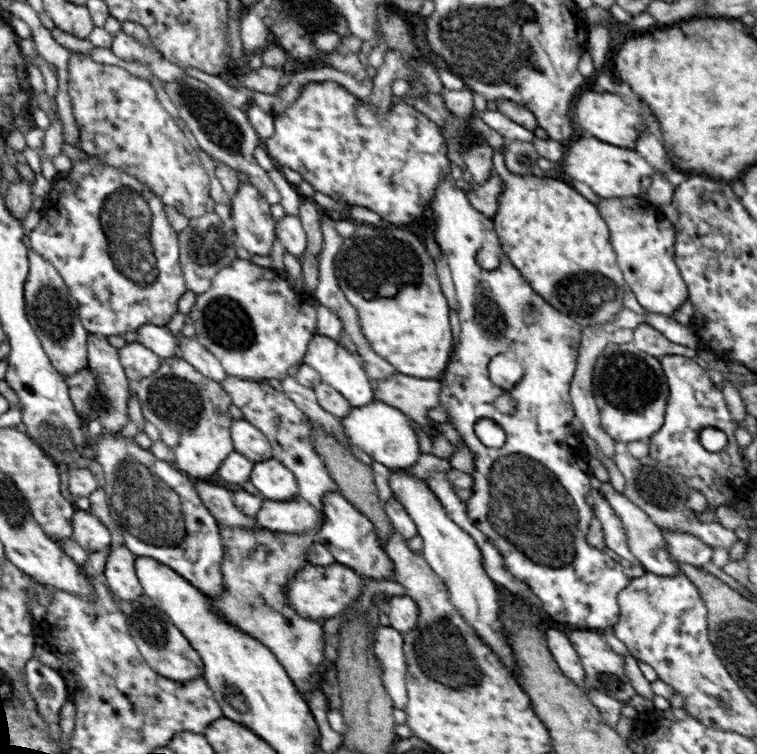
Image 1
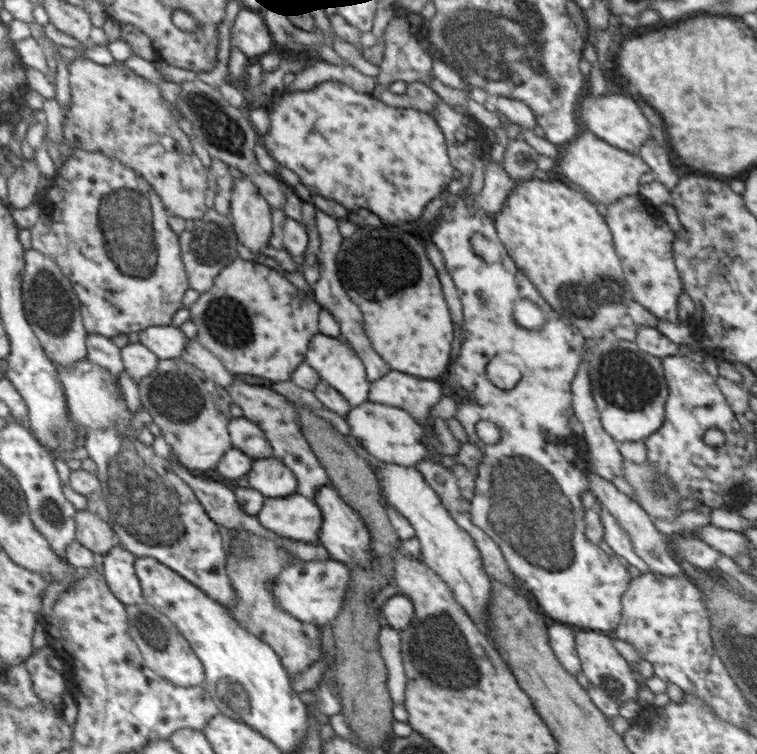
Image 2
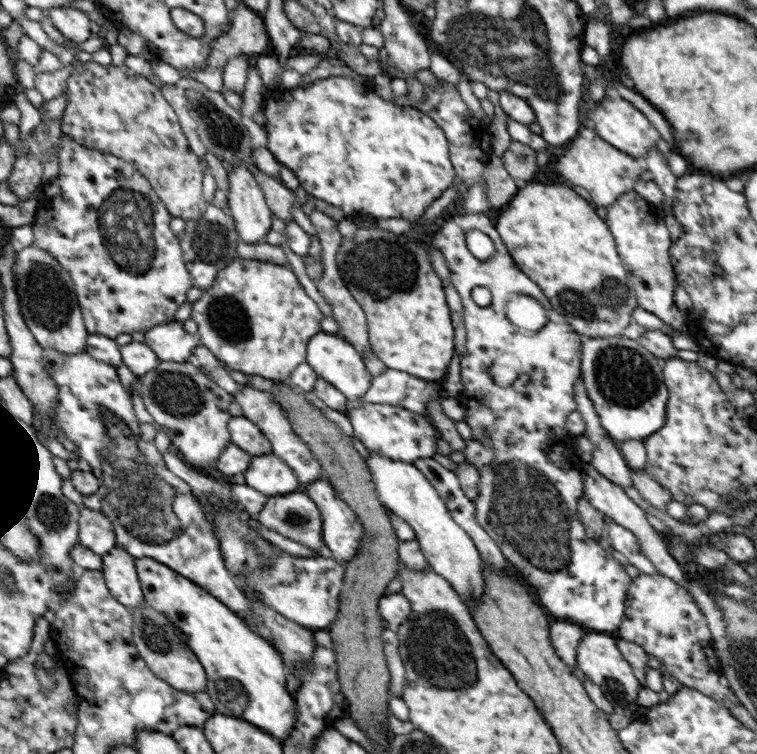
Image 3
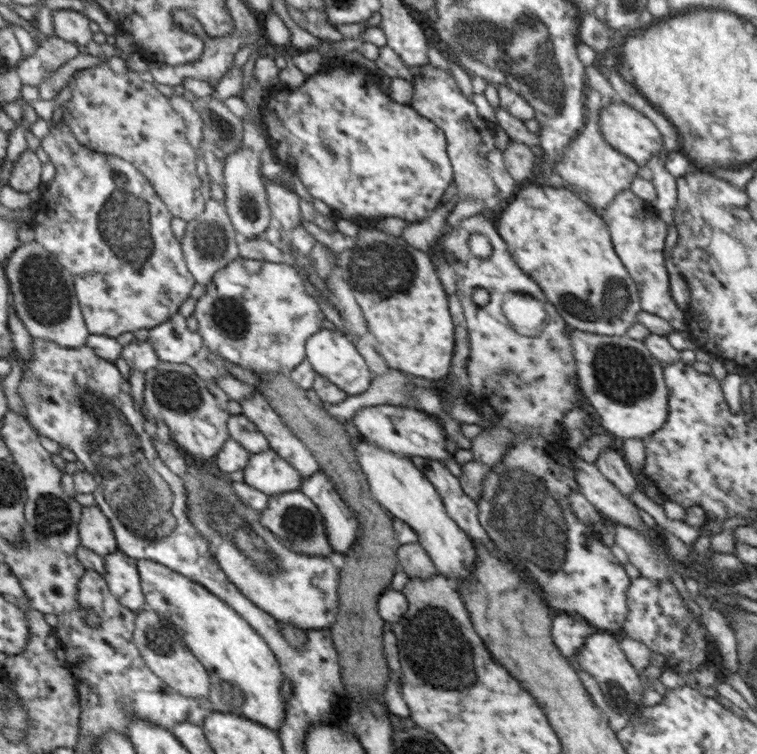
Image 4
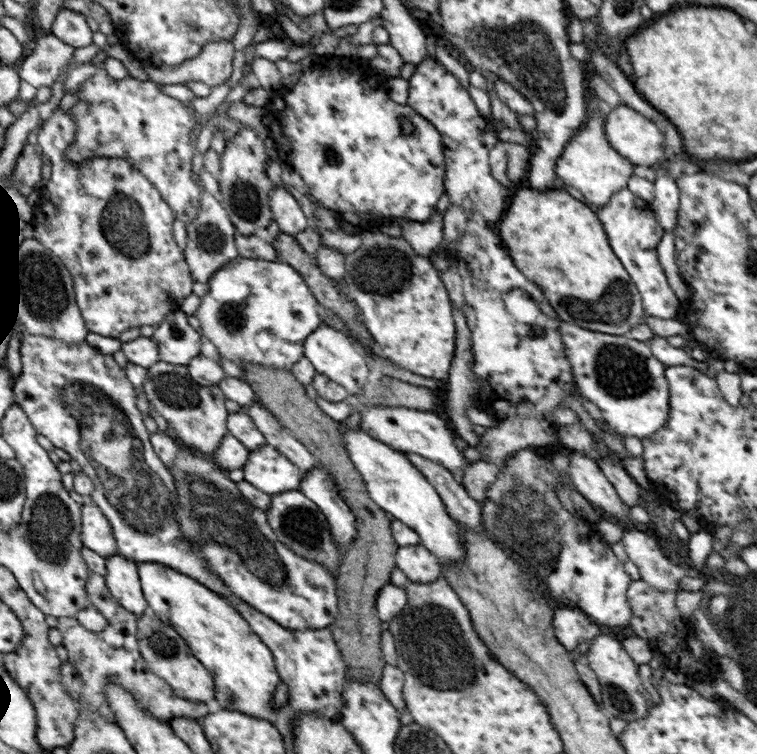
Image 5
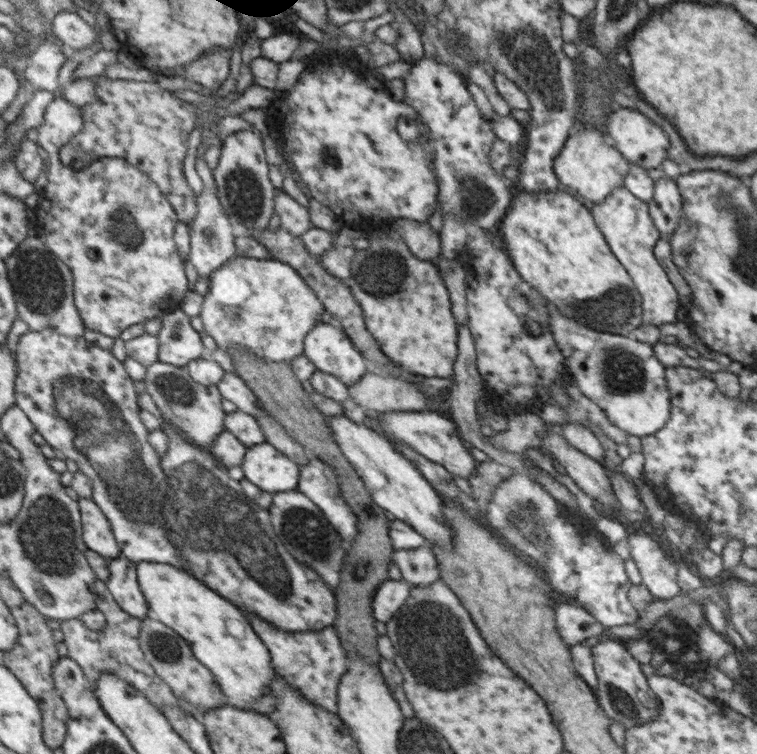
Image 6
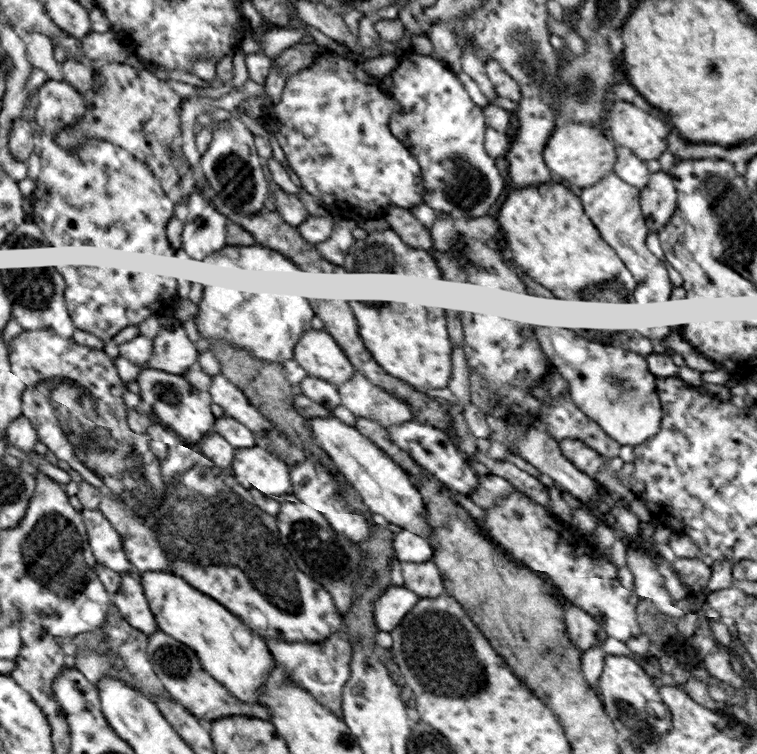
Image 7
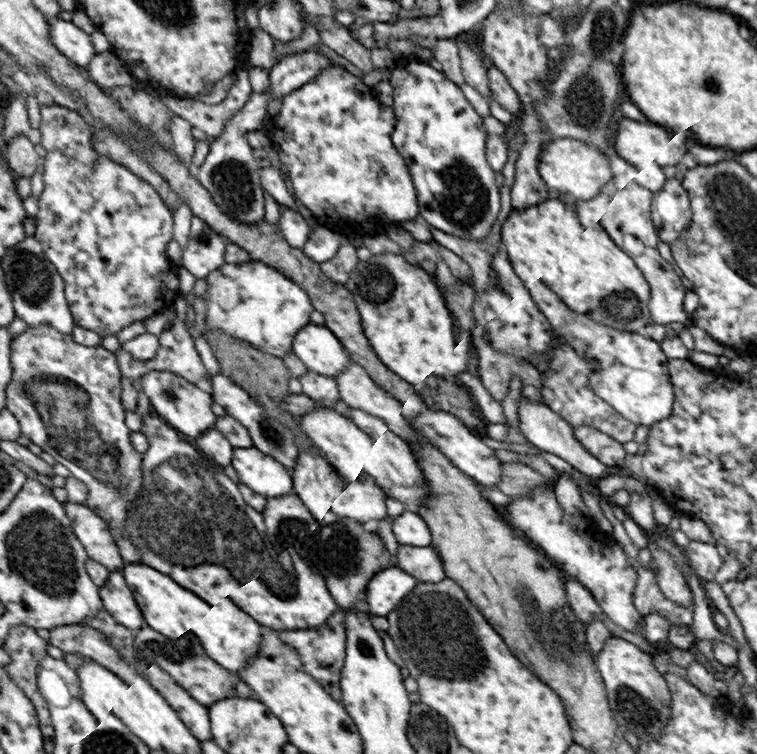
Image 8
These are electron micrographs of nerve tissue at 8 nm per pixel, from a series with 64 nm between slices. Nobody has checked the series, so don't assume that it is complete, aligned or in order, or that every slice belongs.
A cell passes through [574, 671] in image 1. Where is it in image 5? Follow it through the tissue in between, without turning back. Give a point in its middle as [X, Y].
[572, 627]

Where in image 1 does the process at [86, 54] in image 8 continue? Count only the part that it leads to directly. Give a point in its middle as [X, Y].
[71, 18]

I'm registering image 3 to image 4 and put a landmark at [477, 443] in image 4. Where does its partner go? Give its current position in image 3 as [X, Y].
[477, 443]

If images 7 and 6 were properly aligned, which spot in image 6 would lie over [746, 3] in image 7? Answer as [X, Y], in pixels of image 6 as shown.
[753, 13]

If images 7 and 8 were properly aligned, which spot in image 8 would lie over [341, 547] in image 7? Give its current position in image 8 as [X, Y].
[340, 532]

